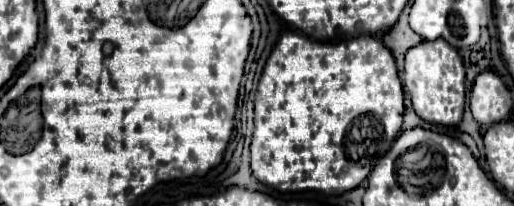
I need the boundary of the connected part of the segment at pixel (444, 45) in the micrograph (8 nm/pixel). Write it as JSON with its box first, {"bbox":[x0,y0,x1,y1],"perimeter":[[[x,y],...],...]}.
{"bbox":[405,39,465,125],"perimeter":[[[445,39],[421,41],[417,47],[411,47],[405,55],[405,89],[411,95],[415,113],[423,121],[437,125],[457,125],[463,117],[463,107],[465,107],[465,67],[459,53]]]}

